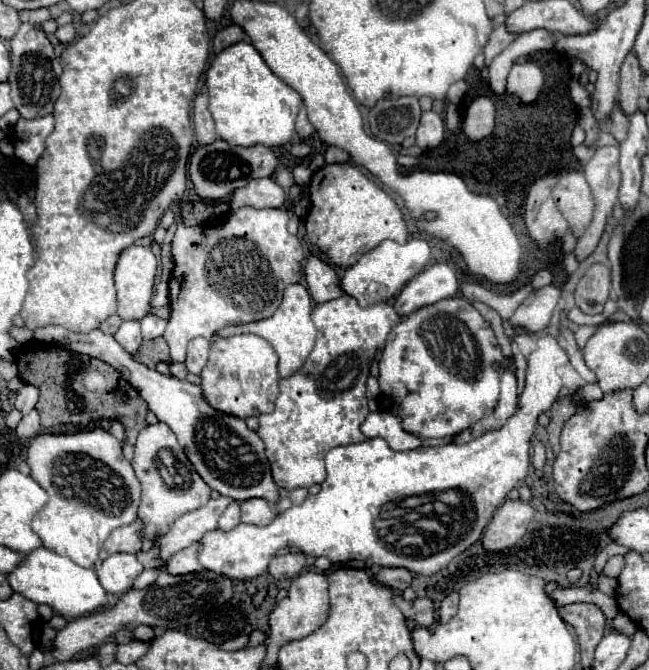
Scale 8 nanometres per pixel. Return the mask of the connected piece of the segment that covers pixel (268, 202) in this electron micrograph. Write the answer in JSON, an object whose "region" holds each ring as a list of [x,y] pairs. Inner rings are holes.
{"region":[[[252,179],[244,189],[238,189],[232,195],[230,211],[240,207],[256,207],[256,209],[278,209],[286,203],[286,191],[276,185],[272,179]]]}

